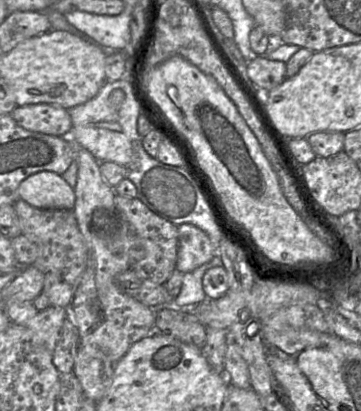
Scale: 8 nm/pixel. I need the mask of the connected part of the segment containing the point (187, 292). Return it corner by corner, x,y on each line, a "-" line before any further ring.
216,254
209,262
195,270
185,273
180,293
174,298
173,305
178,308
192,308
203,302
206,295
202,288
202,278
205,272
213,267
222,266
222,260

